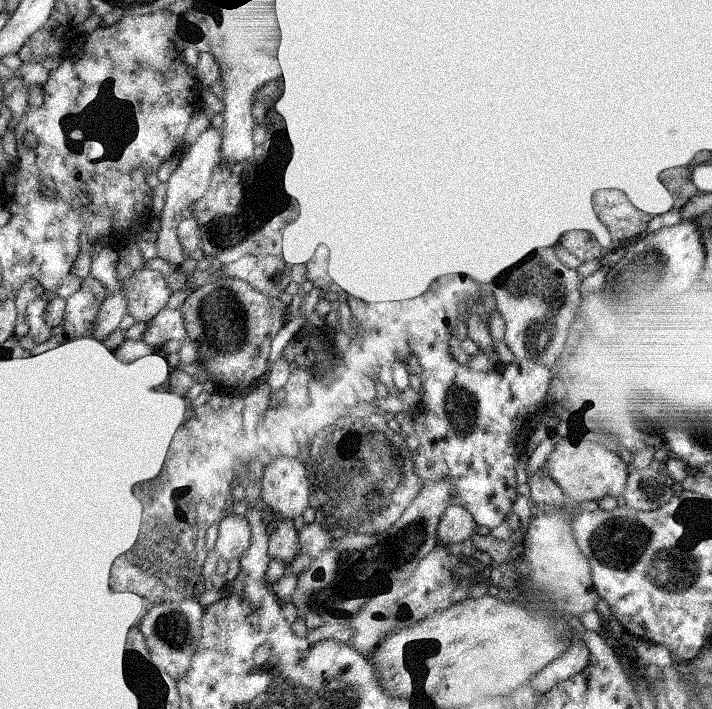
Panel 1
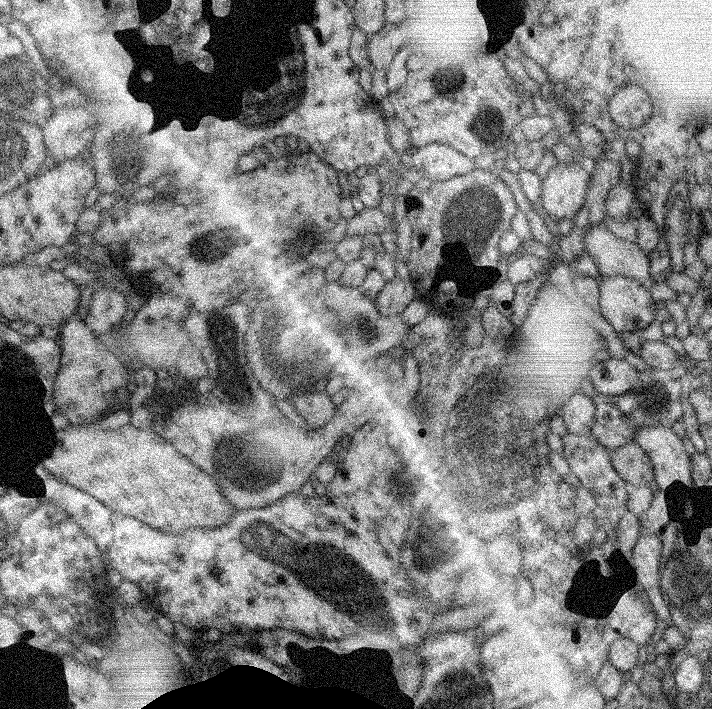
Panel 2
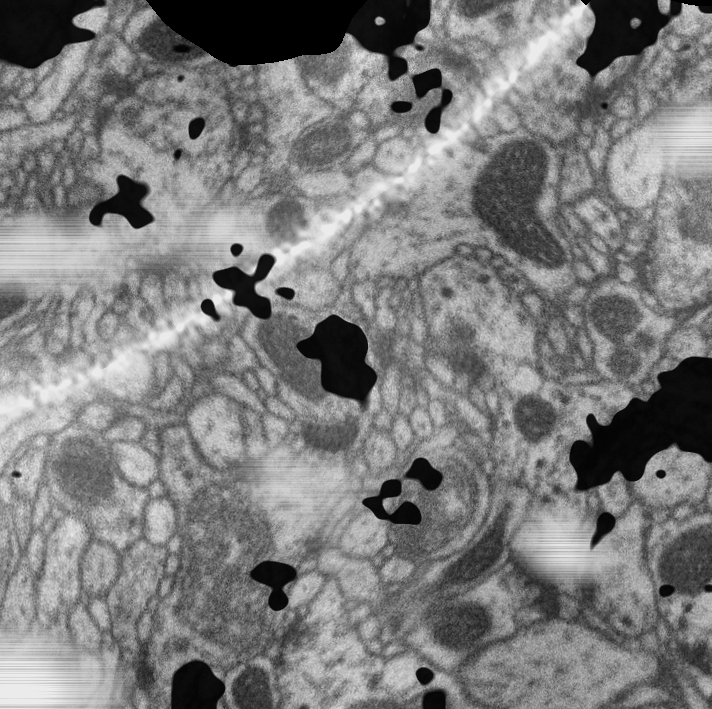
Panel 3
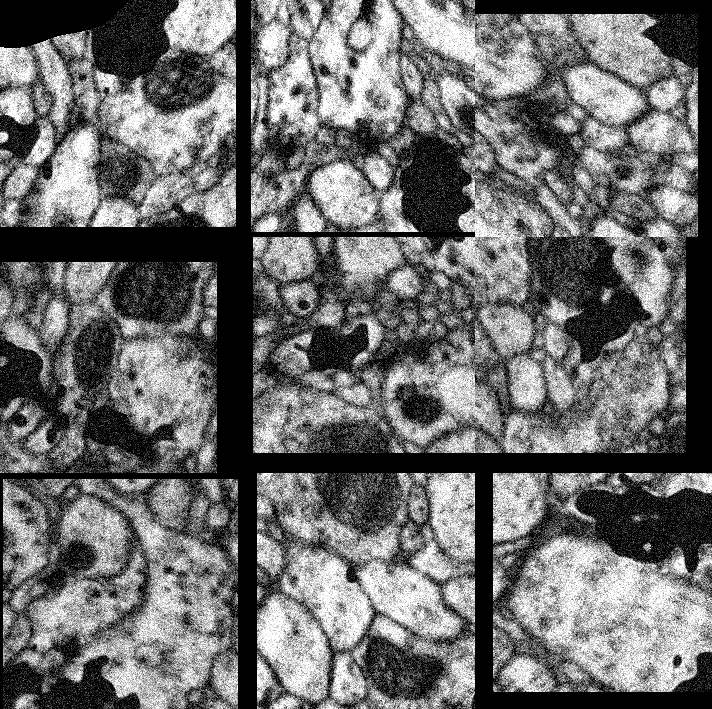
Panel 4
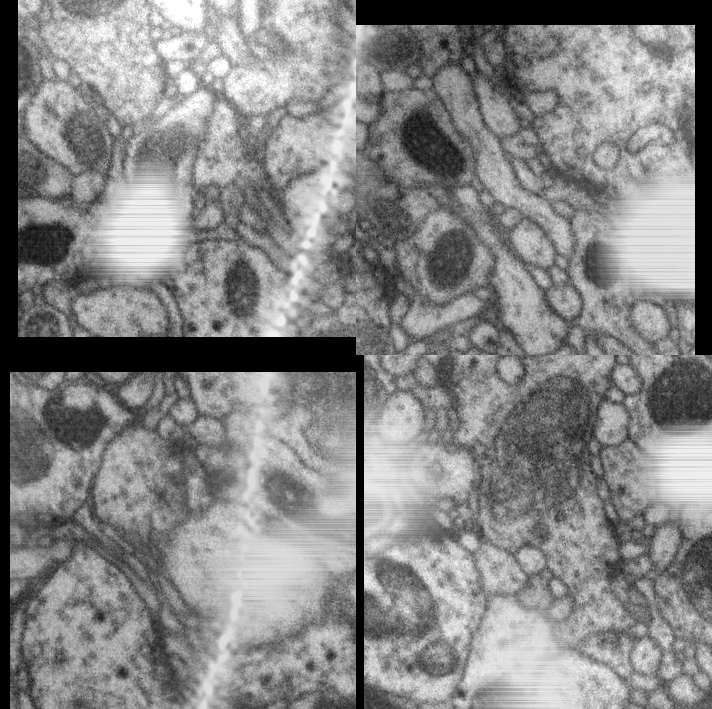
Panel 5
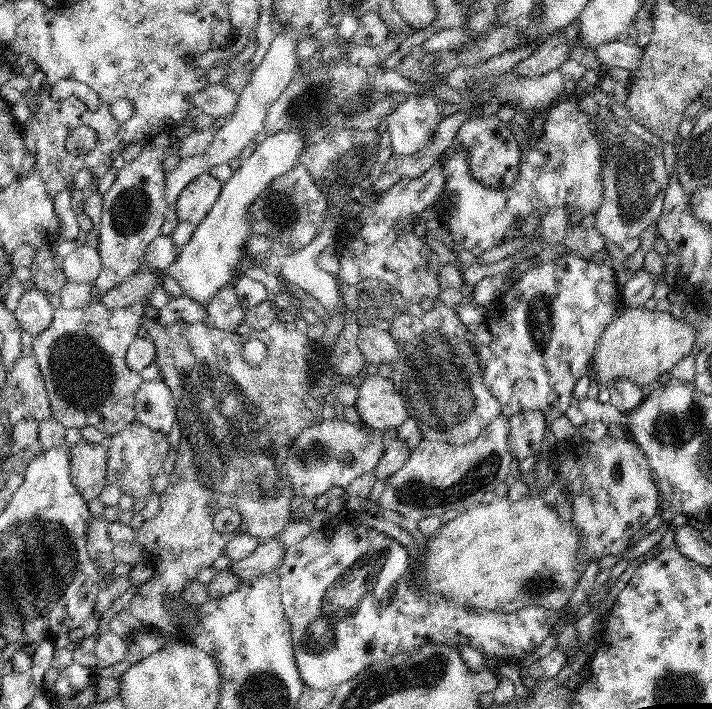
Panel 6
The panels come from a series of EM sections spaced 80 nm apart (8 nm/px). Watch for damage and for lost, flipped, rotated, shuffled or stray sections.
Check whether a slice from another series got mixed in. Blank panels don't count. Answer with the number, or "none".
4

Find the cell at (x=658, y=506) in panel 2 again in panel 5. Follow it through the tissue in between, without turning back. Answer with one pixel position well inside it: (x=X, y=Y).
(x=666, y=539)

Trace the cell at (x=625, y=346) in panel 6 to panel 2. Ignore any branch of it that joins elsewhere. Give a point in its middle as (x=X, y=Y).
(x=37, y=296)

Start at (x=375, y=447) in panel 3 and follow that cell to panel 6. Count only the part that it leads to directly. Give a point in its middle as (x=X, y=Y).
(x=378, y=347)

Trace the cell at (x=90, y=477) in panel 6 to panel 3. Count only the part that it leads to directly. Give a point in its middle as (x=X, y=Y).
(x=101, y=566)

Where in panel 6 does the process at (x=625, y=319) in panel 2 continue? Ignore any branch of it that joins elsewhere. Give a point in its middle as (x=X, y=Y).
(x=82, y=267)

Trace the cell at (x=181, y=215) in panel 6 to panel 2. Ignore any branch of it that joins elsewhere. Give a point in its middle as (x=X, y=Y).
(x=564, y=191)

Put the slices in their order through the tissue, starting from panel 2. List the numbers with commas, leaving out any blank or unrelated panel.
2, 3, 1, 5, 6

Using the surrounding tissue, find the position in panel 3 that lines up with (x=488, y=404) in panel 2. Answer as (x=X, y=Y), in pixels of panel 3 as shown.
(x=244, y=538)

